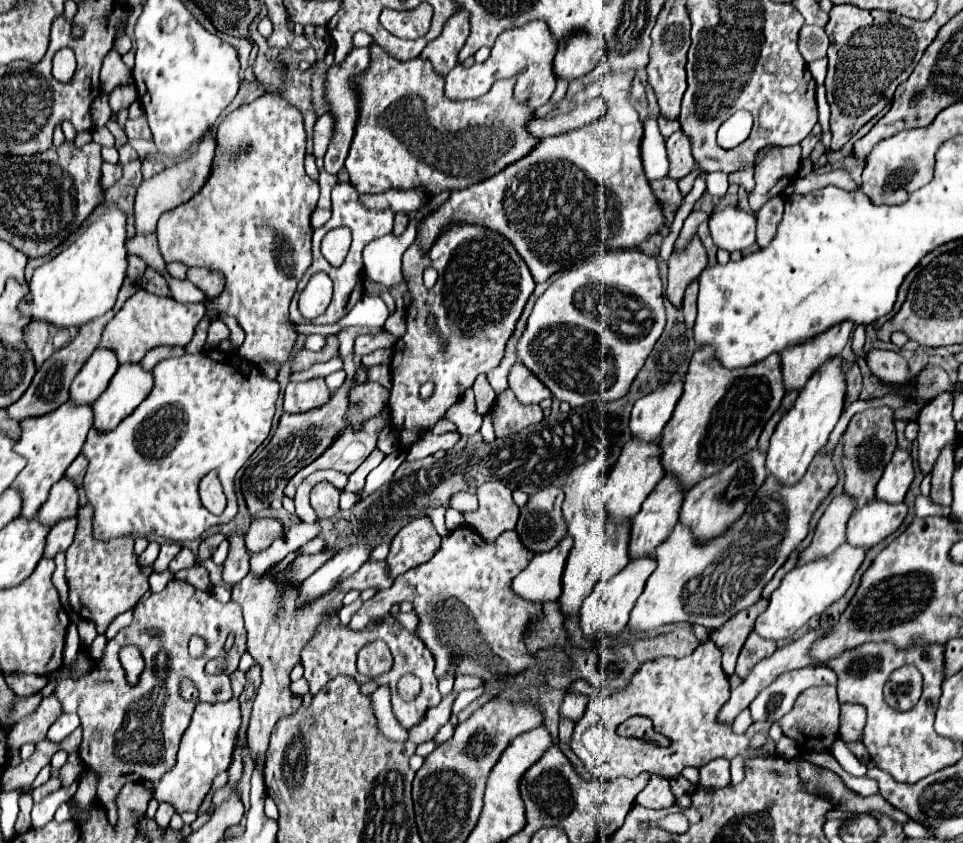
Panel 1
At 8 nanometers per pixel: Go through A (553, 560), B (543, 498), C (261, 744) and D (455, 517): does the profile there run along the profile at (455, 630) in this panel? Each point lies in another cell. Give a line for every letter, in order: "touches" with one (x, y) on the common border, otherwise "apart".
A: touches (515, 592)
B: touches (521, 542)
C: touches (386, 587)
D: touches (457, 527)

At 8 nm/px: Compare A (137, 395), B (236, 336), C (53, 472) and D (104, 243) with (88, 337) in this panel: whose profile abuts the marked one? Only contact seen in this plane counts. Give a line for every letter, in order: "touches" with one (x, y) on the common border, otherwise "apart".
A: apart
B: apart
C: touches (43, 414)
D: touches (93, 319)

